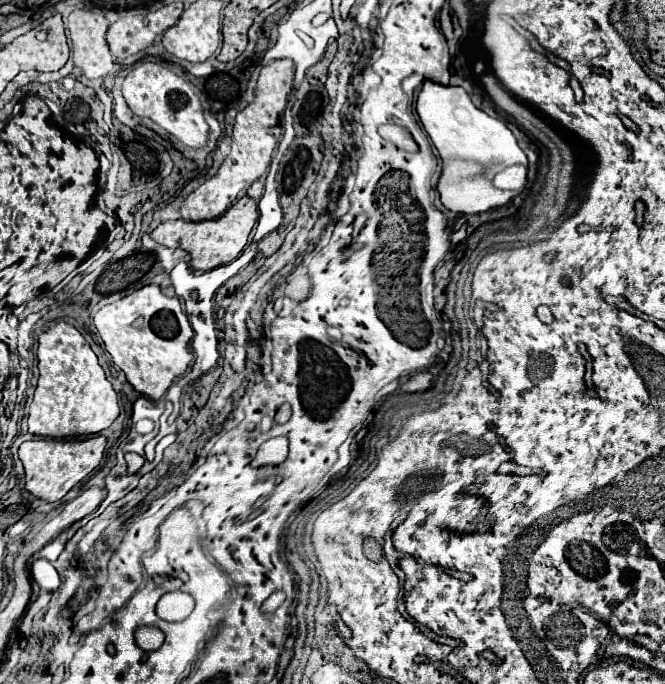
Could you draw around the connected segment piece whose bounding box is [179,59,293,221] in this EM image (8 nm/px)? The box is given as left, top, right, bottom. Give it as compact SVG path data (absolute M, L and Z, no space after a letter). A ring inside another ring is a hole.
M275 59L273 63L267 63L261 69L261 75L255 85L255 97L253 101L241 109L235 117L235 125L231 131L231 151L219 165L217 173L201 183L195 191L191 191L181 207L179 213L183 219L189 221L205 221L205 219L215 219L221 215L235 199L237 195L247 189L253 181L263 177L269 169L271 157L275 147L279 145L281 139L281 127L279 127L279 115L283 113L287 105L287 95L293 87L293 63L287 59Z

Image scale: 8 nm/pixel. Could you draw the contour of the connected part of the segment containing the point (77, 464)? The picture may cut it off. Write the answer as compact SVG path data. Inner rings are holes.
M101 435L81 439L41 439L41 437L27 439L19 447L19 459L25 467L27 491L43 501L63 499L71 487L75 487L79 481L83 481L87 475L95 471L95 467L101 463L105 447L107 437Z

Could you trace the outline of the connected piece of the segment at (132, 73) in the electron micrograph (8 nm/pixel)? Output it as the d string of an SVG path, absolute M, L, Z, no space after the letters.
M137 61L131 65L129 73L123 81L123 97L131 111L139 117L149 117L153 123L171 133L177 141L187 147L203 147L207 141L209 125L203 119L203 107L189 83L183 75L175 73L171 63L165 61Z

